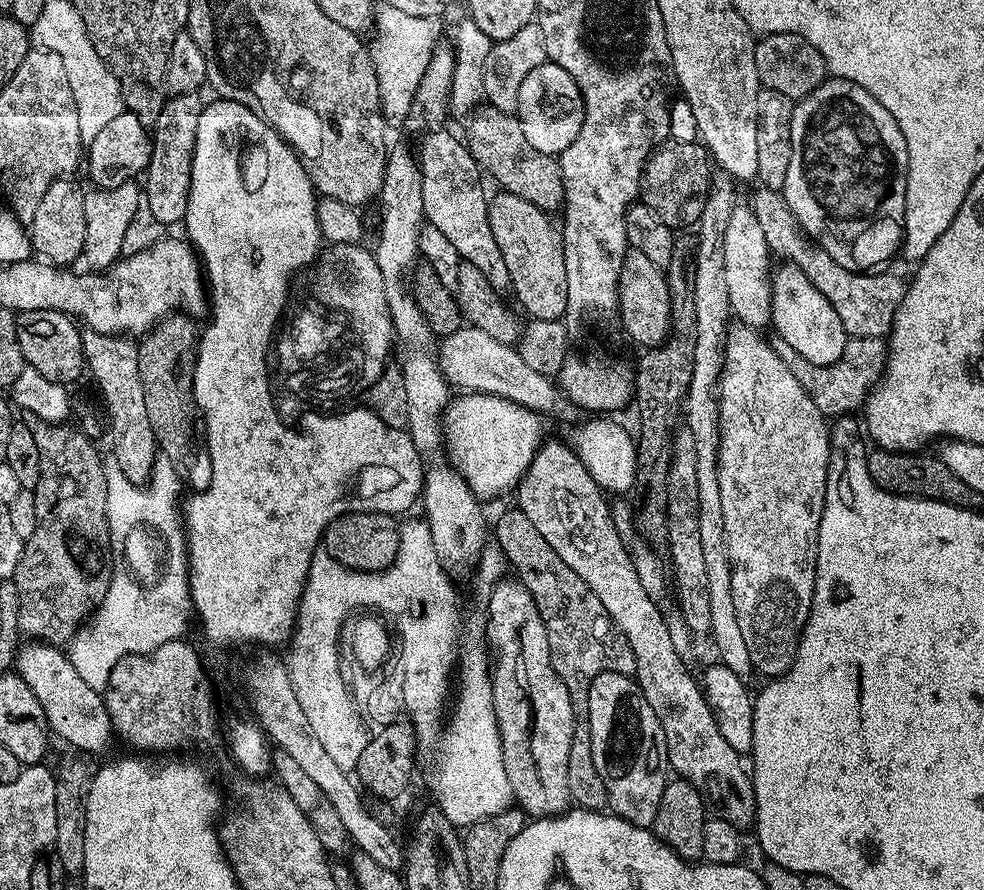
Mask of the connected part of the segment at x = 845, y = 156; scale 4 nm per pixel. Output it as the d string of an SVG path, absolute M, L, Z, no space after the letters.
M835 78L825 79L814 91L806 94L801 100L795 101L792 105L792 121L790 122L790 138L792 139L792 153L790 154L790 170L786 170L786 182L784 183L783 197L788 203L788 208L796 215L796 220L805 236L809 240L820 245L838 266L842 266L851 272L867 273L869 270L879 269L892 255L897 255L904 239L904 207L906 206L906 178L908 177L908 155L906 154L906 138L902 138L902 130L898 130L898 122L862 86L858 86L849 80L837 80Z

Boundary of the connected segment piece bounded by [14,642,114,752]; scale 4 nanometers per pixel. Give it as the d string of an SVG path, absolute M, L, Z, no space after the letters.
M24 642L19 645L14 670L34 690L34 698L42 702L42 710L48 719L49 729L56 732L68 744L86 751L100 752L108 743L113 743L114 733L110 714L103 699L76 700L78 681L74 666L67 660L65 653L57 645L43 642Z

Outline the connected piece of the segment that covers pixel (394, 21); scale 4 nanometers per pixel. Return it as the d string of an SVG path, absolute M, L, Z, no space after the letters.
M387 2L381 3L374 12L374 33L376 37L370 40L370 51L374 70L378 74L378 90L380 105L384 111L385 121L396 124L411 117L416 103L418 82L426 72L430 58L440 40L441 21L434 16L415 16L406 14L403 10L394 10Z

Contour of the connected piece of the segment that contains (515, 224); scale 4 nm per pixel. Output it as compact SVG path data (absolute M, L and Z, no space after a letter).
M503 190L497 193L488 201L490 234L494 234L498 250L502 250L506 270L510 270L510 292L516 295L515 303L521 309L524 307L533 320L559 320L566 310L566 262L561 229L557 225L555 228L553 217L534 206L534 202Z

